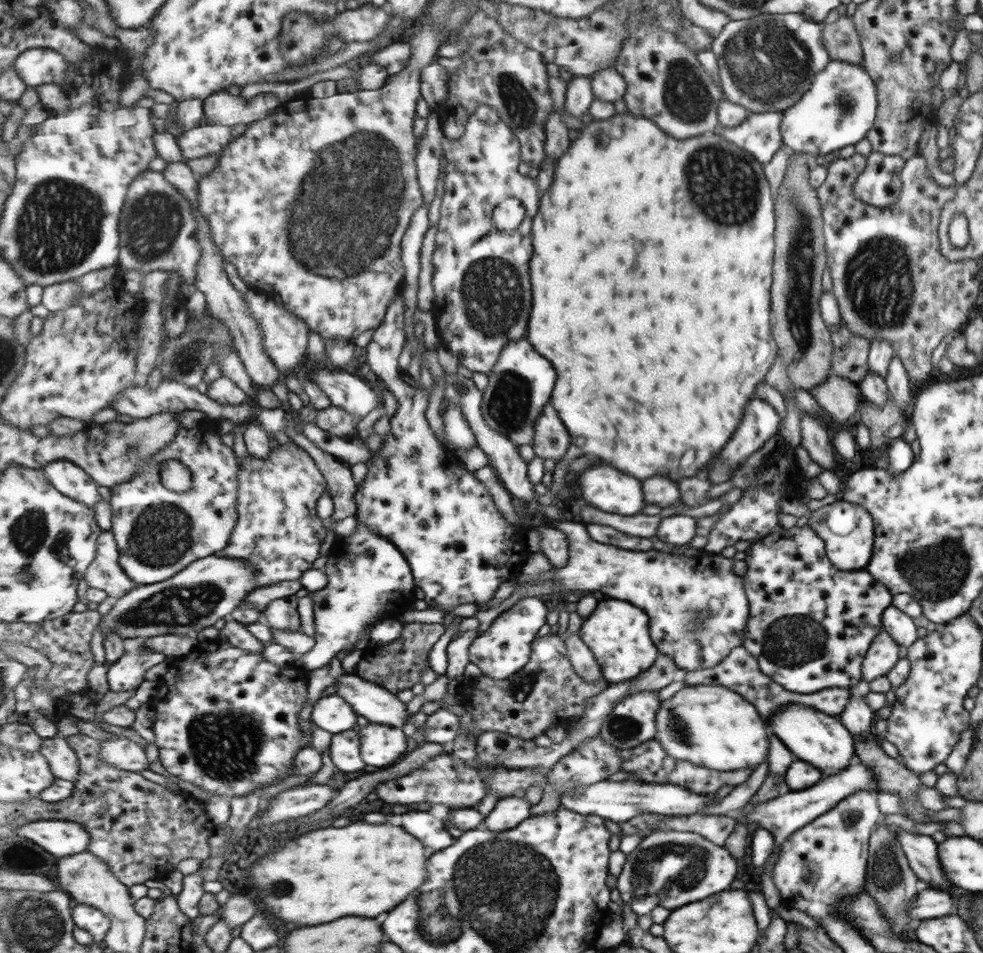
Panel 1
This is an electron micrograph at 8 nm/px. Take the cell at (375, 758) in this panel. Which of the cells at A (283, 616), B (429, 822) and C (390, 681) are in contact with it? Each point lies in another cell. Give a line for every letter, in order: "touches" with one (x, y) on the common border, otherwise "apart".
A: apart
B: apart
C: apart

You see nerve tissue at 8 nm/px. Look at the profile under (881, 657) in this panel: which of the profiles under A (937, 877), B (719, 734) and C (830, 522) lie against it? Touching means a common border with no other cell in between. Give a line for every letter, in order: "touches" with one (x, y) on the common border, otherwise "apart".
A: apart
B: apart
C: apart

